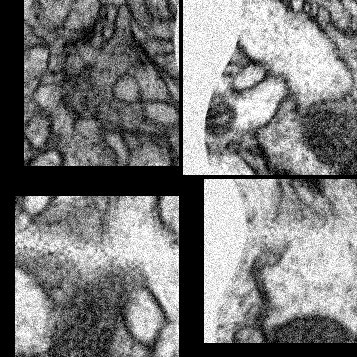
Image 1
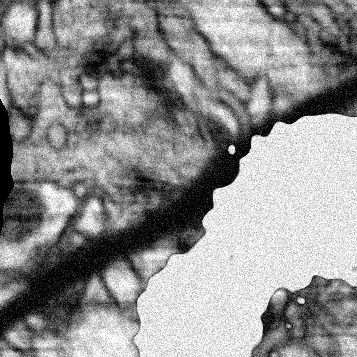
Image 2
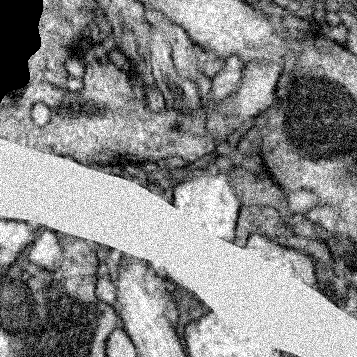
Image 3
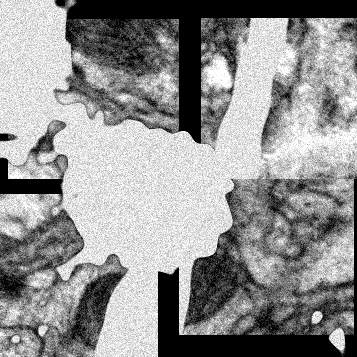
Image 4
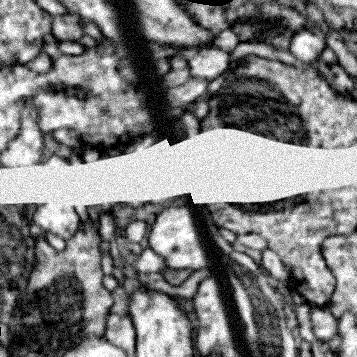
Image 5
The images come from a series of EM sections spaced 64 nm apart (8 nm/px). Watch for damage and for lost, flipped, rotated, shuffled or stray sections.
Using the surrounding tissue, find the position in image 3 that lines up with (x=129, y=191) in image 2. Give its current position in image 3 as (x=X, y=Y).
(x=106, y=165)

